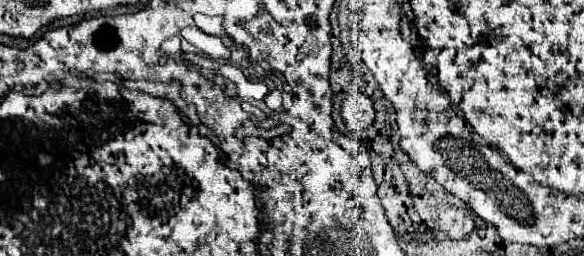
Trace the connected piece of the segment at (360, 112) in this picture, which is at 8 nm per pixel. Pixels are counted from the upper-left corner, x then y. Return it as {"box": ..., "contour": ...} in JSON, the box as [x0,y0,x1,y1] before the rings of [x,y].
{"box":[341,94,375,130],"contour":[[[353,94],[349,98],[343,100],[343,108],[341,108],[343,118],[347,120],[349,130],[365,130],[373,124],[375,118],[375,110],[373,110],[373,100],[367,94]]]}

